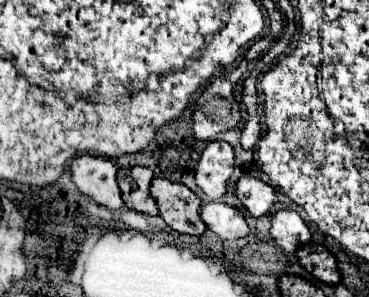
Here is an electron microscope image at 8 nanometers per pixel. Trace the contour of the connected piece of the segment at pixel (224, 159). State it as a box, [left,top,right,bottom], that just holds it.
[194,141,234,201]

